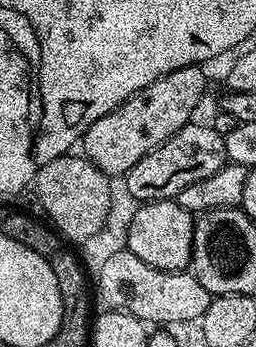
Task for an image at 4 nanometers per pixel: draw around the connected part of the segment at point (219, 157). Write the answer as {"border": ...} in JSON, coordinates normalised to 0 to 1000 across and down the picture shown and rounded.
{"border":[[[828,357],[719,360],[699,380],[668,389],[621,424],[605,424],[512,493],[480,501],[480,542],[539,585],[574,579],[656,579],[688,573],[715,539],[746,539],[746,527],[777,527],[777,516],[809,516],[809,504],[840,504],[895,464],[879,389],[855,386]]]}

